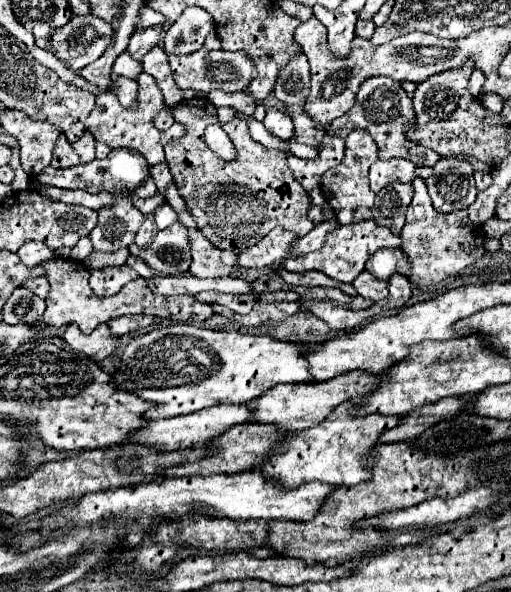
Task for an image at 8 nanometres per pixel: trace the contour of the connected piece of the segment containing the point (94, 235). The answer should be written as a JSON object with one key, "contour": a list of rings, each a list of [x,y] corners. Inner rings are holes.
{"contour":[[[132,192],[114,194],[112,206],[98,210],[98,224],[88,234],[92,248],[100,252],[116,252],[134,242],[136,228],[140,228],[142,212],[132,204]]]}

